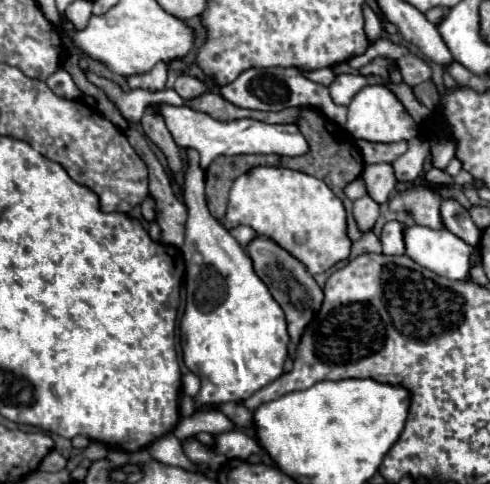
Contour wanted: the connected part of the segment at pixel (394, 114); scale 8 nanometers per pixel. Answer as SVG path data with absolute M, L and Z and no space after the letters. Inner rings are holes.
M367 85L353 97L345 127L355 139L365 139L371 143L395 143L401 139L409 141L417 135L417 123L413 121L413 117L405 111L399 99L381 85Z

